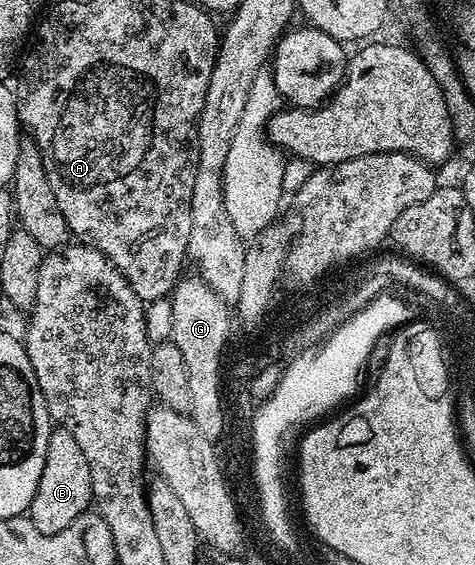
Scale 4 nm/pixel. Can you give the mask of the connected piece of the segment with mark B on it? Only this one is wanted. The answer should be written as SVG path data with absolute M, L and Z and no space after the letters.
M55 427L48 438L48 454L44 454L44 470L40 474L38 489L28 509L30 519L34 521L36 530L51 536L72 526L76 518L86 515L93 500L92 474L84 450L80 450L76 438L72 438L66 428Z

